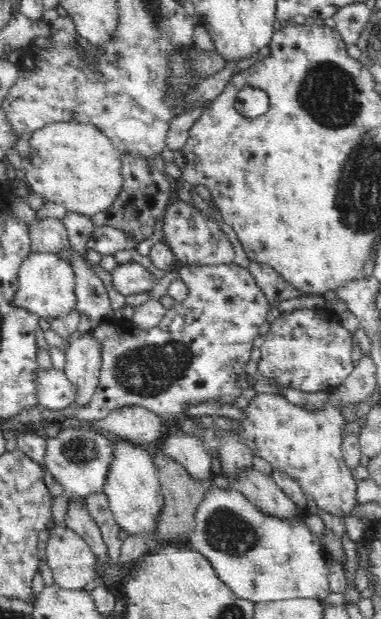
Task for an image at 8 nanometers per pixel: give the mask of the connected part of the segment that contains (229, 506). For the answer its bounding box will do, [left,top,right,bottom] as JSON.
[190,487,331,602]

